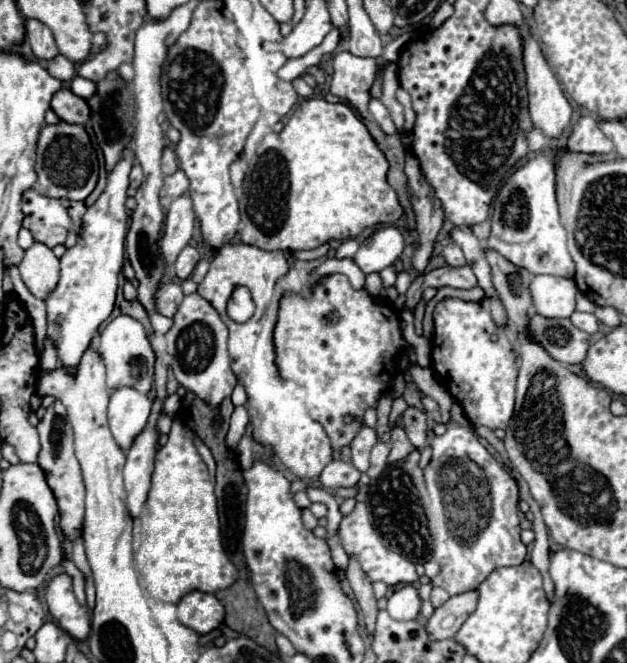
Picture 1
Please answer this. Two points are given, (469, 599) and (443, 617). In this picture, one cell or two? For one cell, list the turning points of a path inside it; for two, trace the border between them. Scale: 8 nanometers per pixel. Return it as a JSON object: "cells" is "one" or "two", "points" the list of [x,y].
{"cells":"one","points":[[454,608]]}

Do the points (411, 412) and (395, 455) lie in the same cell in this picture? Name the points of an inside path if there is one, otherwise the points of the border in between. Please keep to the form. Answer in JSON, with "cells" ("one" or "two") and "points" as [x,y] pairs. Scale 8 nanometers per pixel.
{"cells":"two","points":[[401,425],[403,426],[404,431],[406,432],[408,439],[410,440],[410,443],[415,448]]}

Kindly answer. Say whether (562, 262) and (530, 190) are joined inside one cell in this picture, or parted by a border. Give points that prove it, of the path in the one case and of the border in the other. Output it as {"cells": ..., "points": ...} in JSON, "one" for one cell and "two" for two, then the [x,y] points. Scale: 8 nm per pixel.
{"cells":"one","points":[[553,241]]}

